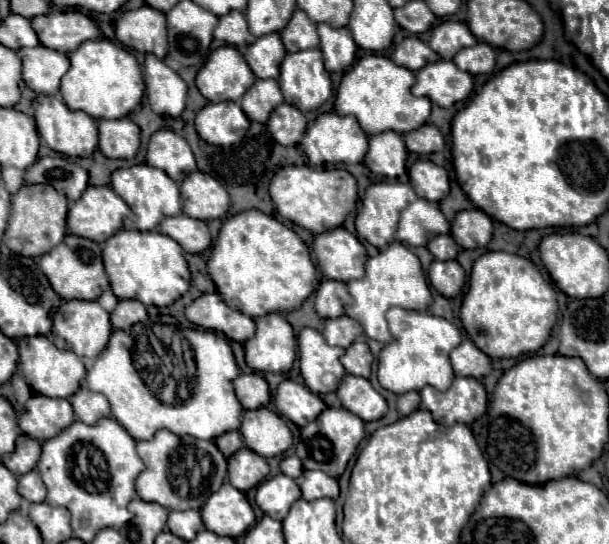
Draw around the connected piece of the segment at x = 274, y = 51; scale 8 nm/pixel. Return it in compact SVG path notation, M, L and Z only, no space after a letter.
M266 34L262 38L258 38L252 46L248 46L244 58L246 64L250 66L250 70L254 72L256 78L278 78L278 64L282 62L282 56L286 56L286 48L280 40L280 36L274 34Z

